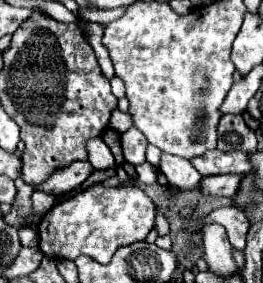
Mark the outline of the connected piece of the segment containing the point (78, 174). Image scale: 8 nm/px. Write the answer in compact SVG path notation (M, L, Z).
M73 161L67 169L57 169L51 177L47 177L47 181L43 181L43 185L35 185L33 189L49 195L65 195L79 189L91 173L93 167L89 161Z

